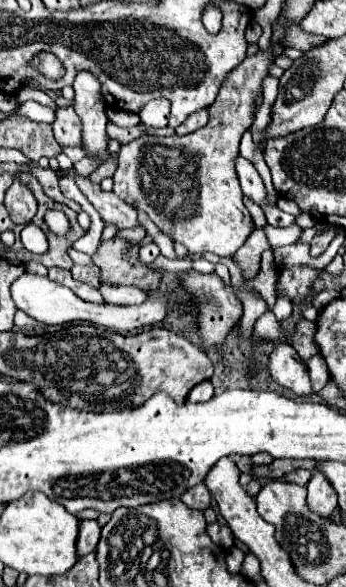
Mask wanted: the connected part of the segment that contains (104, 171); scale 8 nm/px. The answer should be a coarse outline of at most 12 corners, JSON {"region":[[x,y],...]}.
{"region":[[117,154],[103,162],[90,176],[93,183],[112,177]]}

